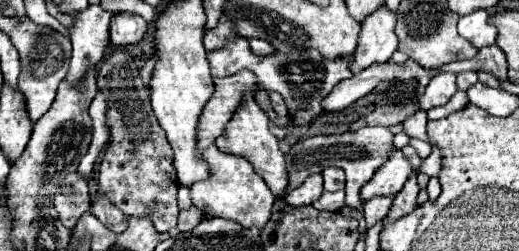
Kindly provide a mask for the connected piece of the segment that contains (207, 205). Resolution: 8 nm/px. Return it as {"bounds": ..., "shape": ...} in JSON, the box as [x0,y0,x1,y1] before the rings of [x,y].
{"bounds":[190,145,274,229],"shape":[[[210,145],[202,153],[202,157],[208,161],[210,173],[214,173],[214,175],[210,175],[210,179],[198,181],[196,185],[190,187],[190,197],[192,197],[194,205],[204,215],[230,219],[242,227],[262,229],[266,225],[266,221],[270,221],[270,209],[274,203],[274,195],[266,187],[262,177],[256,175],[252,165],[244,157],[236,157],[236,155],[228,155],[228,153],[218,151],[216,145]]]}

